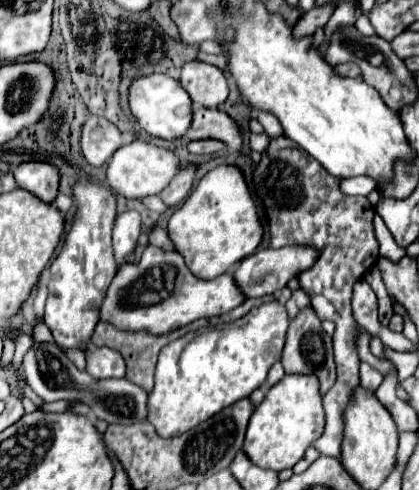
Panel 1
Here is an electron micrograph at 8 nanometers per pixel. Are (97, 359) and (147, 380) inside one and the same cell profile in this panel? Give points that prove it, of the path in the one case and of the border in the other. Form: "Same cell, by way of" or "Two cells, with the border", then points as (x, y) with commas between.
Two cells, with the border (91, 342), (97, 346), (104, 346), (116, 349), (117, 352), (121, 353), (121, 356), (125, 359), (125, 364), (127, 367), (125, 377)

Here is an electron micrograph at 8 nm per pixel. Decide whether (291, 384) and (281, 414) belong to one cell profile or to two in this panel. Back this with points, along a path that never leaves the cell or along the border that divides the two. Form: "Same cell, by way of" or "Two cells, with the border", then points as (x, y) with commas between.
Same cell, by way of (292, 402)

